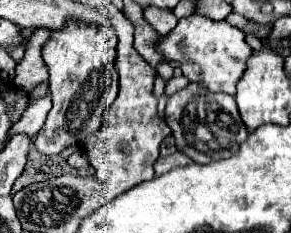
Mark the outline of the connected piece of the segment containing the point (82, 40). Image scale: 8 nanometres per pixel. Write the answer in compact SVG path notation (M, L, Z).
M67 20L63 28L51 32L51 38L43 44L41 54L49 70L53 108L49 110L43 128L33 140L33 146L41 154L59 154L63 148L79 144L85 134L99 130L107 104L111 104L117 96L115 44L117 36L111 26Z

